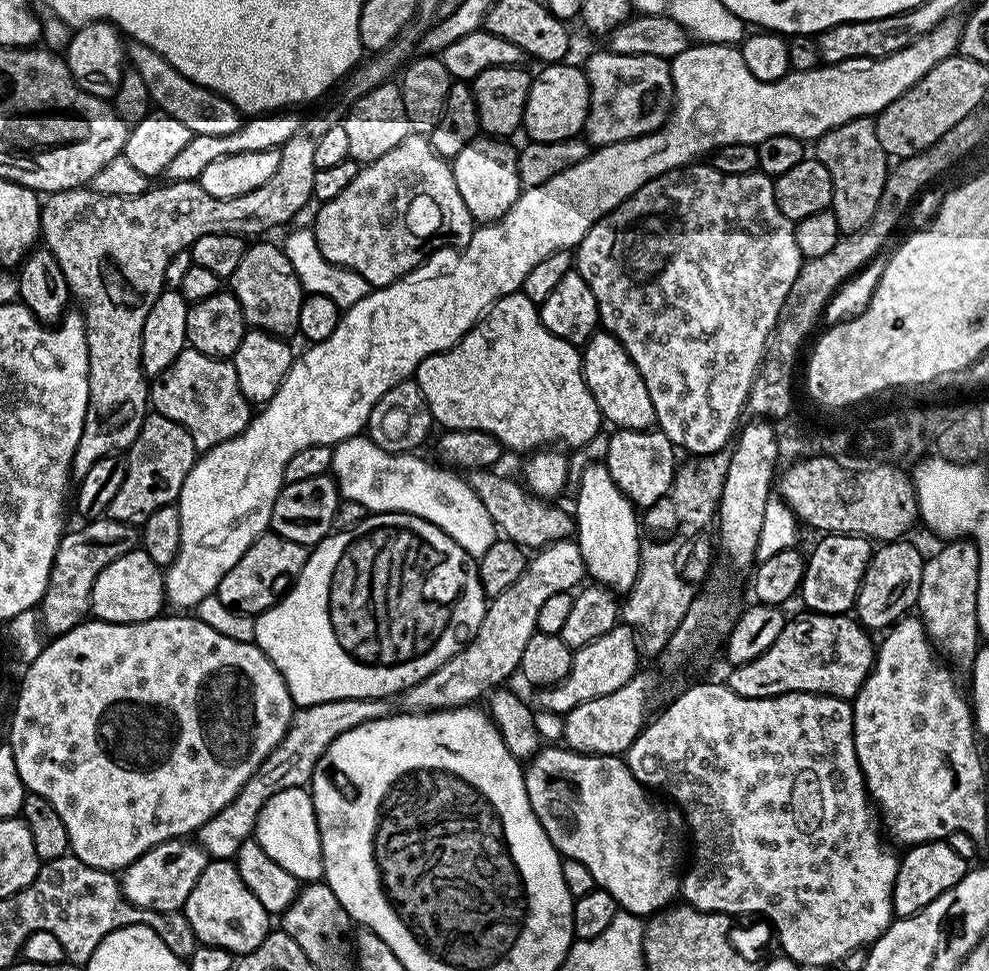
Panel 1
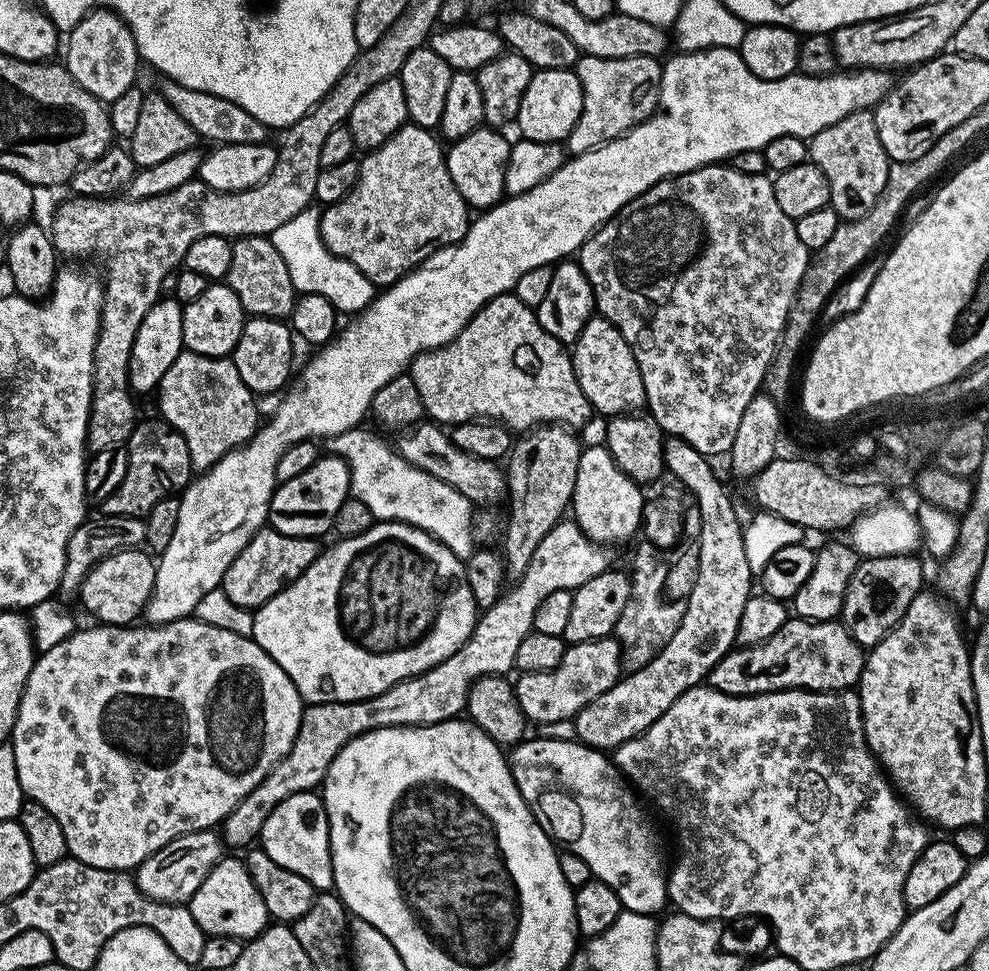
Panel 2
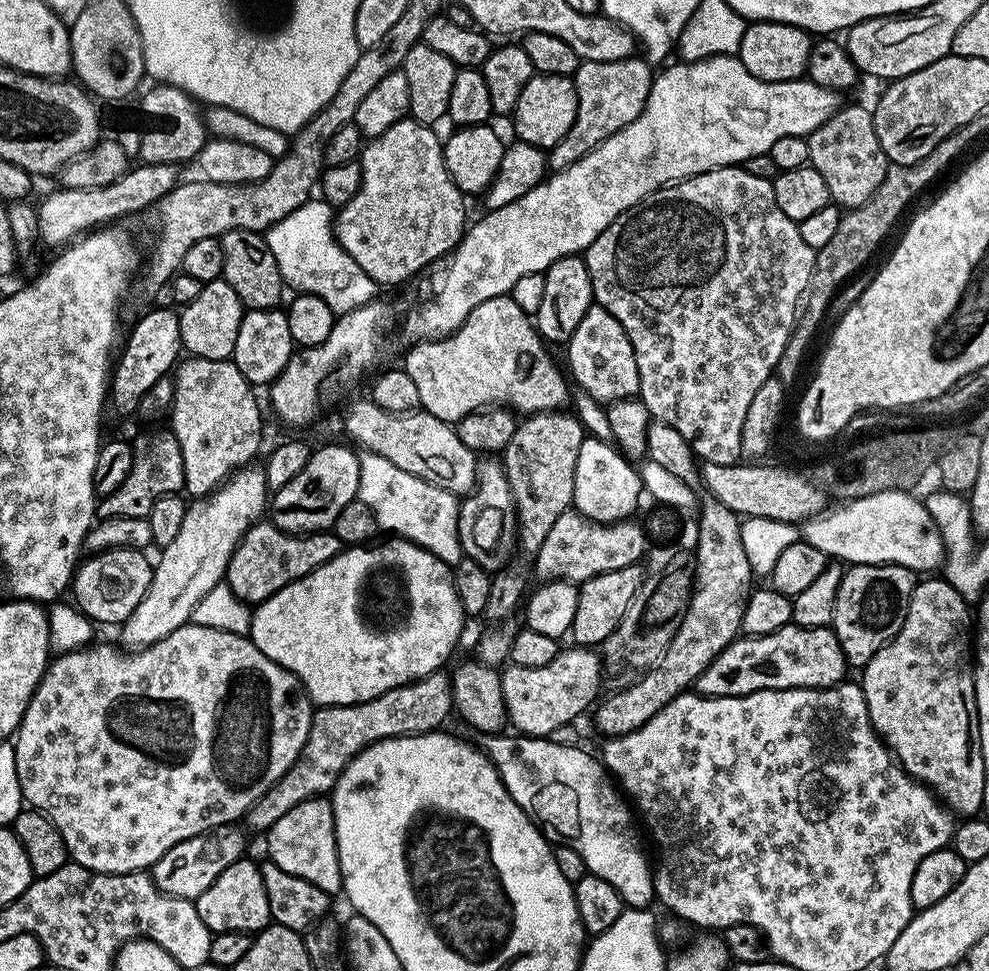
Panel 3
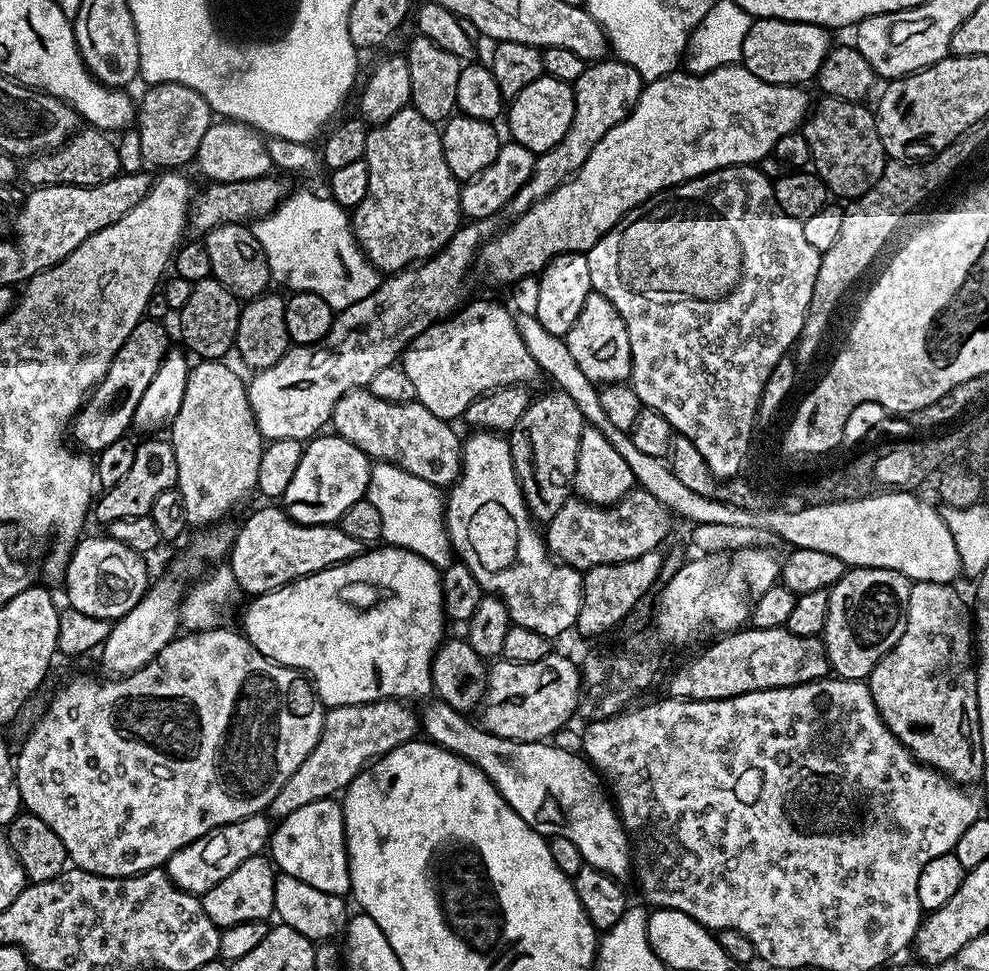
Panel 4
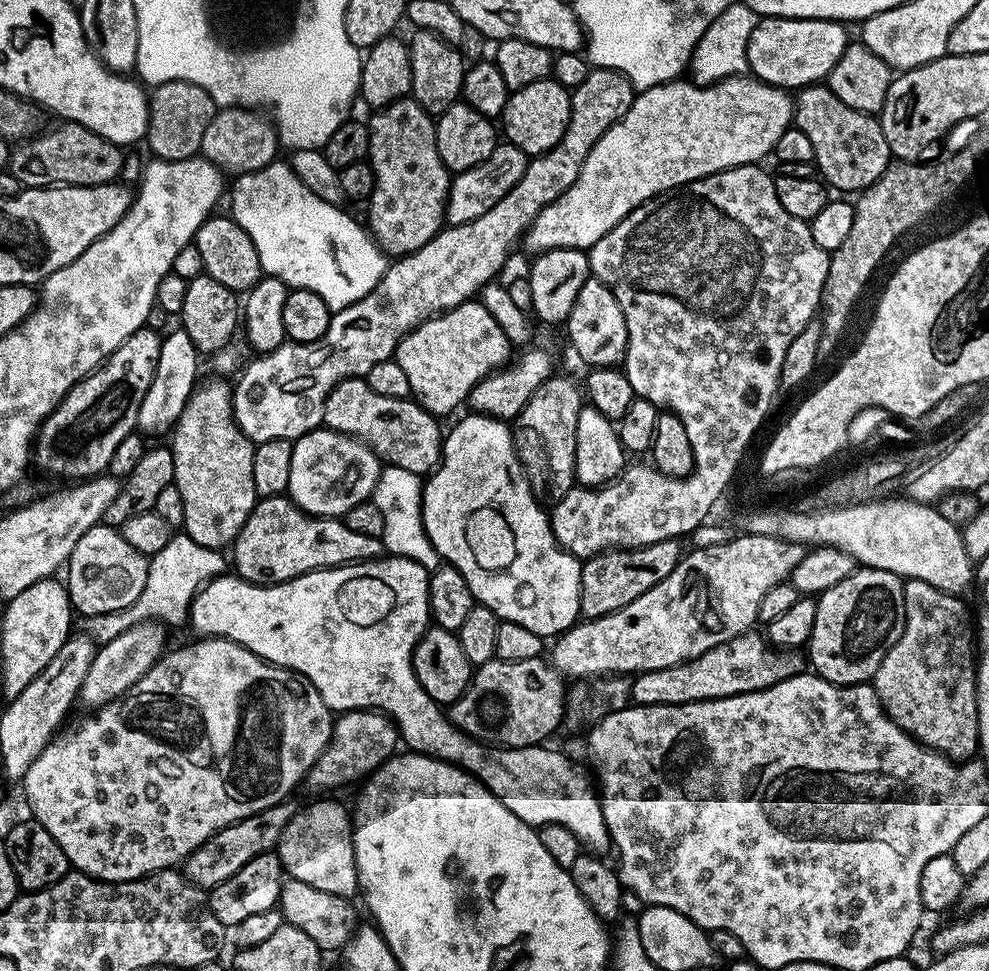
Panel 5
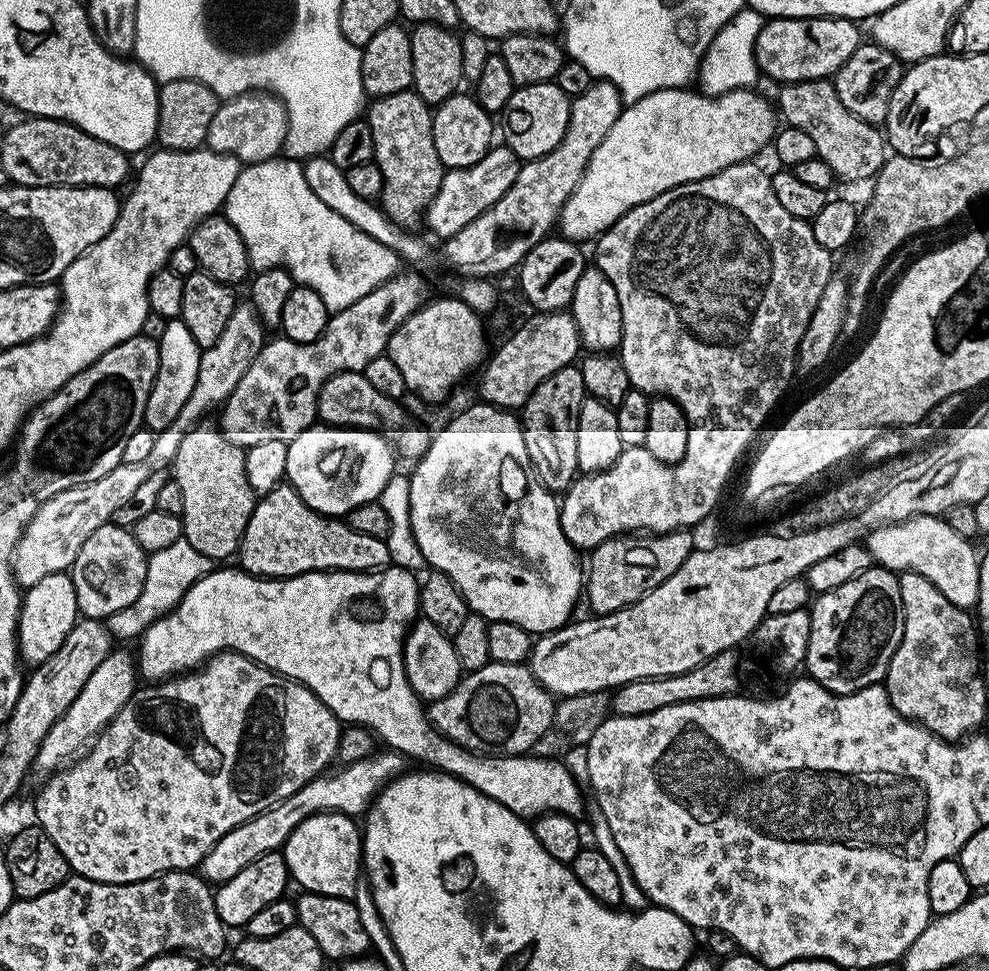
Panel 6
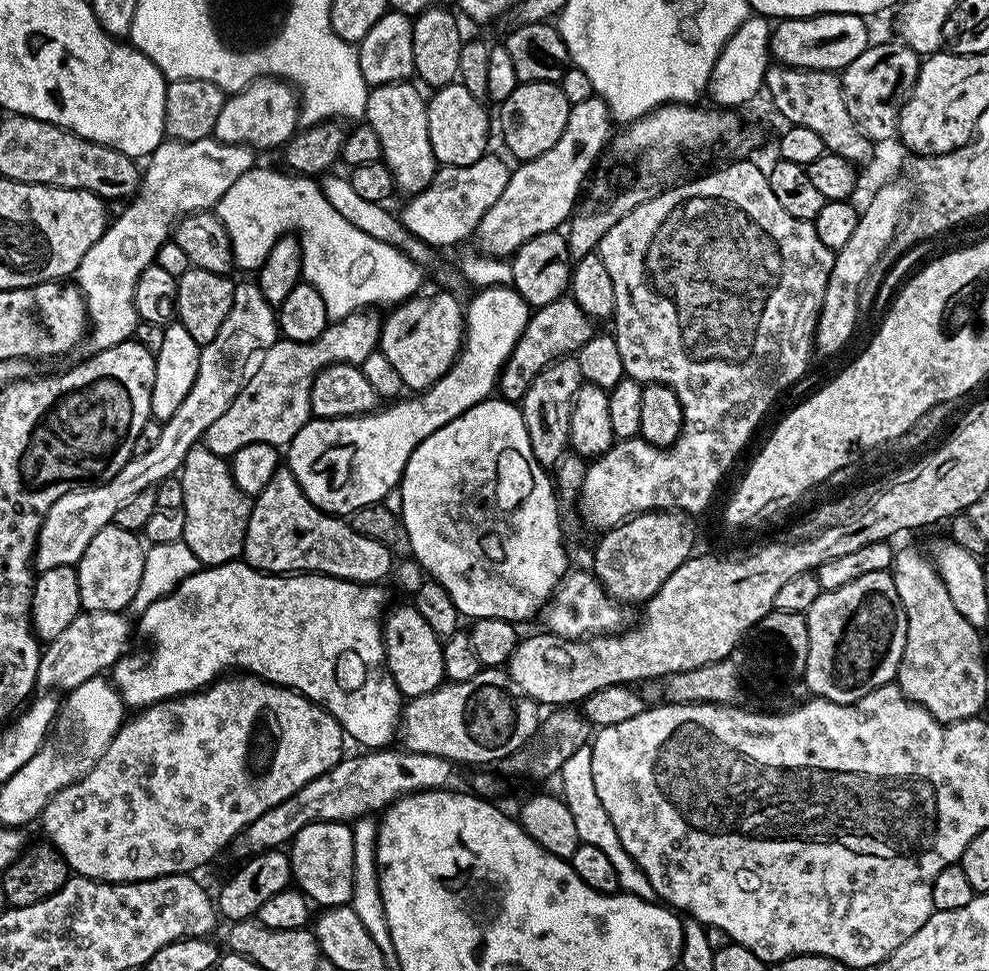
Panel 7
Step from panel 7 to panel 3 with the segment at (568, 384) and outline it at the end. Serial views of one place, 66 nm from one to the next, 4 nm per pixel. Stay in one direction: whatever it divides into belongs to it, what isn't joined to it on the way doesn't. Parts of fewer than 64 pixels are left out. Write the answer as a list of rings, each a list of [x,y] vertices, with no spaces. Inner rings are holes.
[[[568,410],[533,412],[517,423],[510,446],[503,450],[502,463],[516,503],[519,555],[535,557],[554,522],[573,507],[574,466],[578,466],[578,454],[585,438],[584,425]]]

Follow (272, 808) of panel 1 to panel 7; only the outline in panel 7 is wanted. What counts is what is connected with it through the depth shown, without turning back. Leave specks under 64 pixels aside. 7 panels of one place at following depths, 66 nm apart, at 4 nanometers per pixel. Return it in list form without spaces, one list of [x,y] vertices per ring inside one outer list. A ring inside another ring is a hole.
[[[318,822],[298,830],[298,834],[290,842],[290,859],[295,887],[313,905],[324,908],[337,908],[340,904],[351,905],[354,886],[354,838],[348,824]]]

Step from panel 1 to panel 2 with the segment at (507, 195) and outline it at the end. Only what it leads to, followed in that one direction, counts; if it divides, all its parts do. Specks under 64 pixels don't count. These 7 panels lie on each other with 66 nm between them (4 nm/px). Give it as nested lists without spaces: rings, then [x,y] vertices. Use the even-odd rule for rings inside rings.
[[[485,126],[466,134],[466,138],[451,141],[447,149],[448,173],[469,209],[487,210],[505,199],[504,179],[510,140],[504,135],[503,131]]]

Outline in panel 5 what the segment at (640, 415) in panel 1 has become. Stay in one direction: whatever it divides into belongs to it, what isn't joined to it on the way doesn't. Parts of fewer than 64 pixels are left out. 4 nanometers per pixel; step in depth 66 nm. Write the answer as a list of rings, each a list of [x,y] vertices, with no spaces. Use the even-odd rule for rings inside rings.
[[[589,278],[578,290],[578,298],[574,298],[574,310],[570,310],[566,321],[568,340],[572,348],[588,363],[589,369],[615,368],[627,353],[626,318],[622,306],[618,306],[618,298],[600,280]]]

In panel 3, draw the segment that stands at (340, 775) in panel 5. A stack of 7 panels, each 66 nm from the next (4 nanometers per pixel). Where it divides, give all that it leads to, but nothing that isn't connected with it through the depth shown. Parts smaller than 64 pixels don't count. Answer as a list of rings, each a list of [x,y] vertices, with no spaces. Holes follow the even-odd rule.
[[[443,671],[432,672],[421,680],[413,680],[411,684],[403,684],[394,690],[386,690],[386,694],[378,694],[378,698],[367,700],[361,704],[334,704],[320,706],[312,713],[312,725],[308,741],[298,754],[294,766],[282,774],[282,778],[249,810],[246,824],[249,829],[260,834],[267,833],[269,828],[286,814],[298,806],[298,802],[306,802],[331,793],[336,779],[342,770],[366,746],[386,738],[399,736],[417,736],[423,732],[435,732],[449,715],[453,715],[452,681]]]

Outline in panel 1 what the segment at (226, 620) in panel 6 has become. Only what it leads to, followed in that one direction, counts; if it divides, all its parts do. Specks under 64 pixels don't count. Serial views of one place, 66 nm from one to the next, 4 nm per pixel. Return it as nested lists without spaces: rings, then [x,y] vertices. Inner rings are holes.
[[[373,512],[365,515],[361,523],[347,530],[336,530],[324,537],[319,544],[309,551],[308,561],[304,564],[299,576],[291,588],[276,601],[272,607],[259,613],[254,620],[254,643],[270,658],[270,662],[282,674],[286,686],[290,690],[293,705],[309,708],[311,704],[321,704],[331,700],[378,700],[391,697],[391,692],[403,693],[405,688],[422,682],[434,670],[442,667],[447,660],[454,658],[464,646],[478,634],[478,626],[482,626],[486,597],[480,581],[480,569],[477,561],[454,542],[434,522],[426,522],[426,518],[418,518],[405,512]],[[544,746],[527,761],[524,781],[532,809],[557,852],[587,865],[597,885],[608,891],[623,911],[647,918],[681,895],[684,818],[675,806],[652,805],[649,789],[634,778],[621,757],[586,756],[567,746]]]

